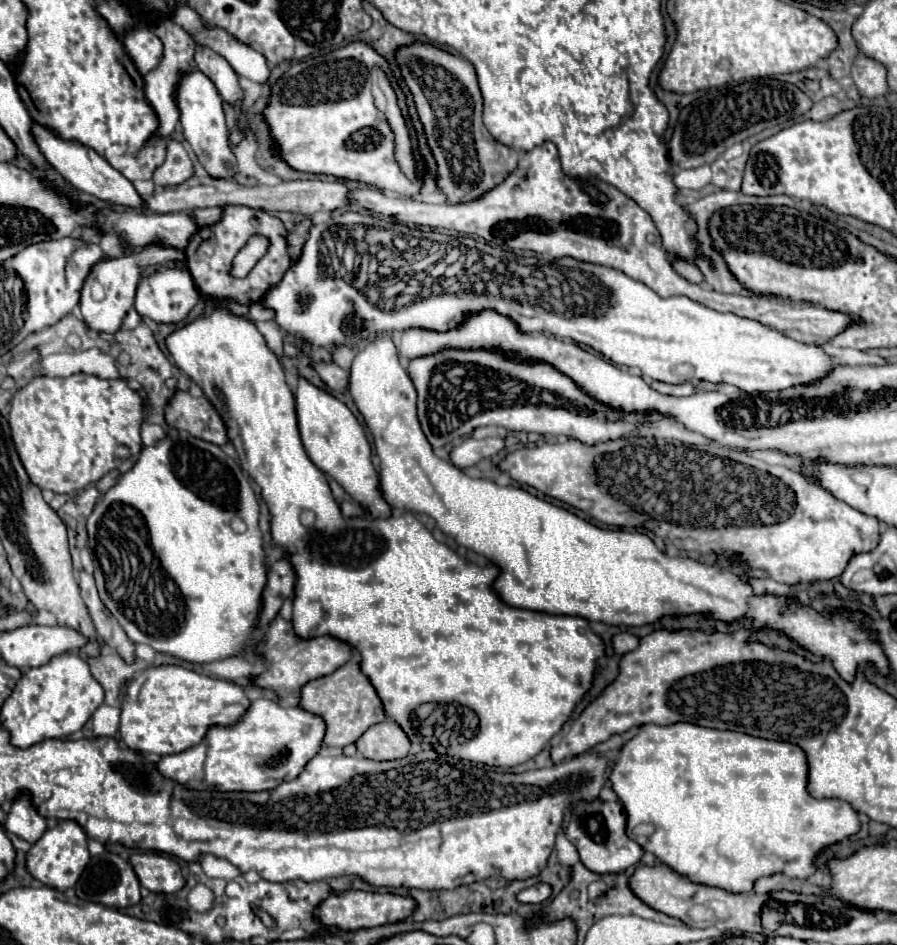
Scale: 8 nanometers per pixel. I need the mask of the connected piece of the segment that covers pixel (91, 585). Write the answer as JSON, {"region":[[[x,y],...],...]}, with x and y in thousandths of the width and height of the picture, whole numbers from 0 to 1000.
{"region":[[[88,603],[88,622],[90,622],[93,637],[95,637],[101,654],[104,654],[108,673],[119,684],[128,686],[137,694],[139,701],[148,701],[148,694],[151,694],[148,679],[139,673],[137,665],[130,660],[130,656],[126,654],[126,650],[110,635],[110,629],[108,629],[108,622],[106,622],[106,614],[95,603]]]}

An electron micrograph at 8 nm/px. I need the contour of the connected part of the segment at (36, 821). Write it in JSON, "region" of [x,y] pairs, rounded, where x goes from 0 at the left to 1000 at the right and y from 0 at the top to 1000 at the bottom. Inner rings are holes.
{"region":[[[23,838],[23,842],[19,842],[12,849],[12,857],[8,861],[6,876],[37,893],[52,878],[52,870],[48,863],[43,863],[41,855],[37,855],[35,842],[30,838]]]}

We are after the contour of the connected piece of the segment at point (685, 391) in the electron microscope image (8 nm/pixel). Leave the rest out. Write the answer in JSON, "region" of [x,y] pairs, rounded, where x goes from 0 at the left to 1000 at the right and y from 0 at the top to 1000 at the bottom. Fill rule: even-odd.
{"region":[[[728,404],[726,406],[732,415],[737,417],[746,417],[746,419],[770,419],[775,415],[775,406],[773,404],[764,404],[764,406],[744,406],[744,404]]]}

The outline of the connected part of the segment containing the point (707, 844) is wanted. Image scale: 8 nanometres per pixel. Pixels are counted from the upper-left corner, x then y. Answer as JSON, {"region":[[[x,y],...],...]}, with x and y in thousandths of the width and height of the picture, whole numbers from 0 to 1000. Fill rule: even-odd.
{"region":[[[755,764],[746,768],[732,768],[732,766],[717,766],[712,775],[695,787],[692,800],[688,802],[681,819],[681,834],[692,847],[697,859],[699,859],[699,885],[708,889],[719,902],[726,902],[732,906],[739,914],[750,919],[755,925],[773,931],[775,935],[786,935],[795,940],[806,940],[810,944],[835,944],[839,933],[851,927],[860,927],[864,923],[875,923],[882,929],[900,931],[909,921],[906,921],[906,910],[911,902],[924,893],[938,891],[940,887],[958,880],[958,866],[955,859],[946,853],[940,851],[938,847],[920,844],[911,847],[902,842],[900,838],[900,802],[897,796],[880,785],[864,785],[864,783],[851,783],[851,781],[839,781],[826,775],[813,775],[813,772],[795,772],[795,770],[784,770],[777,766],[768,764]]]}

